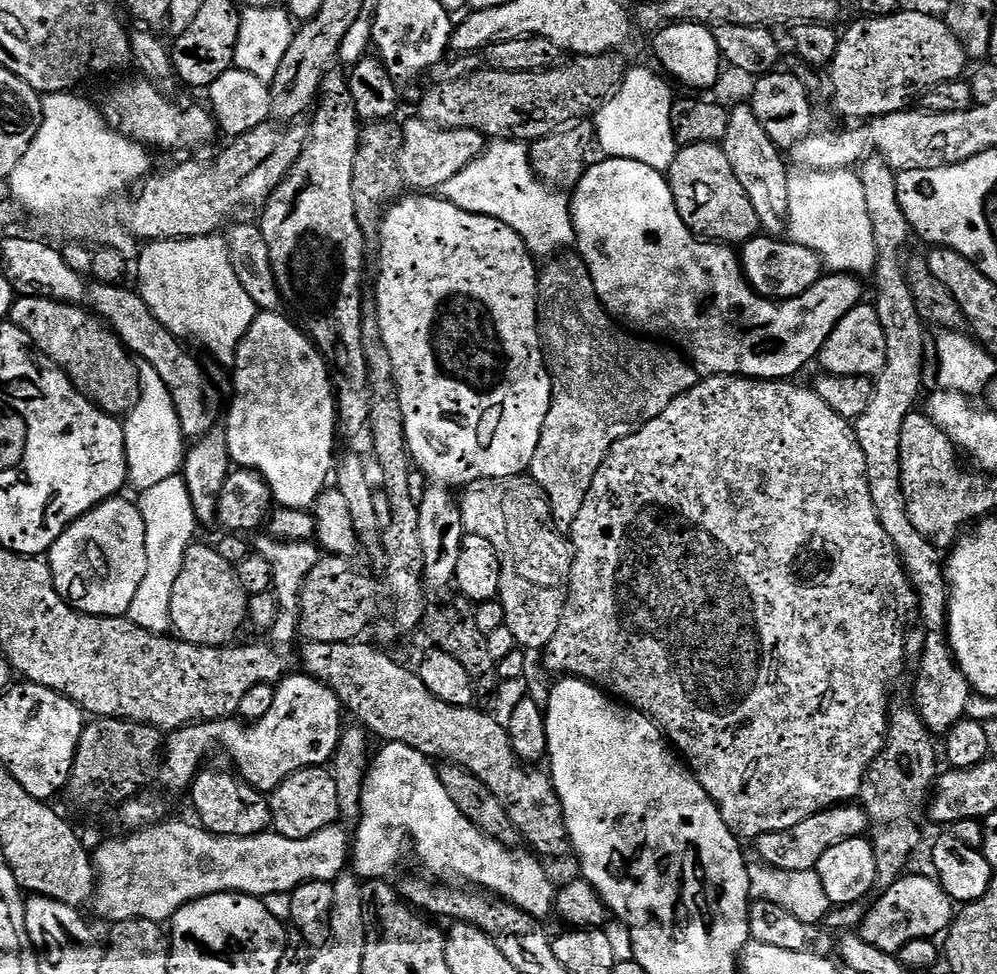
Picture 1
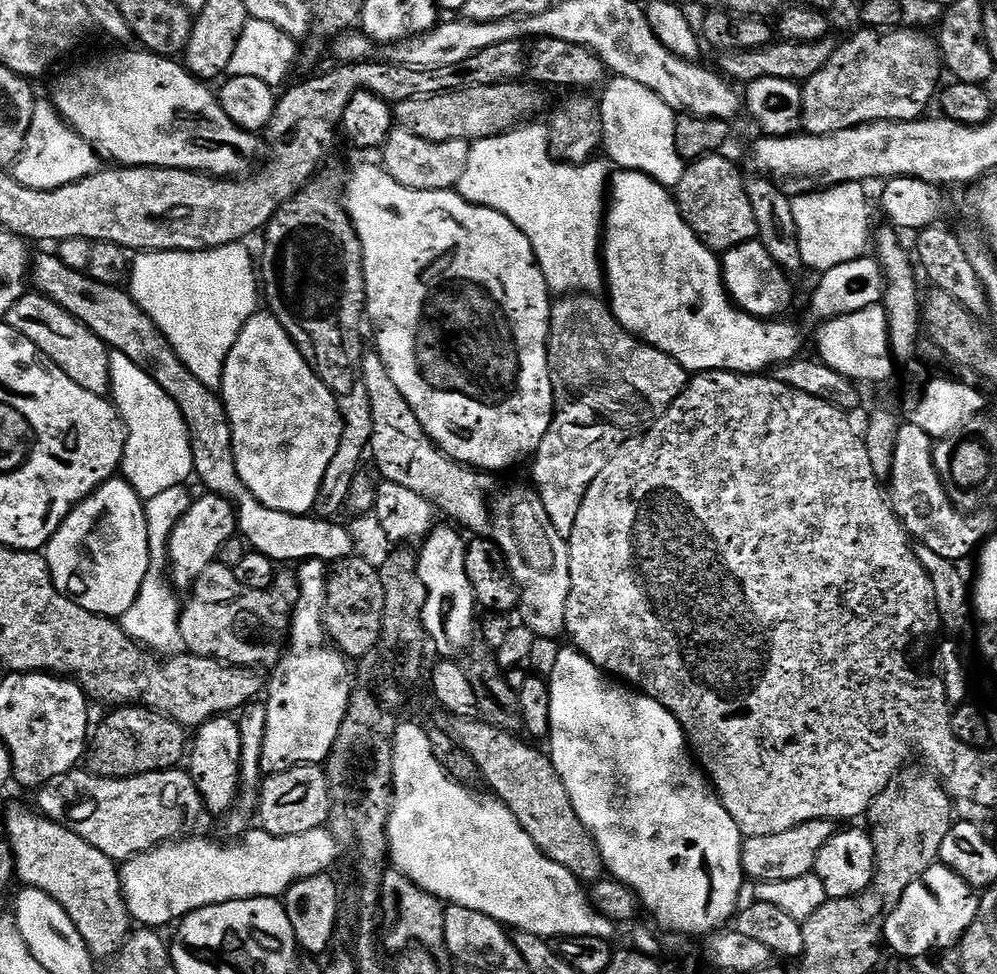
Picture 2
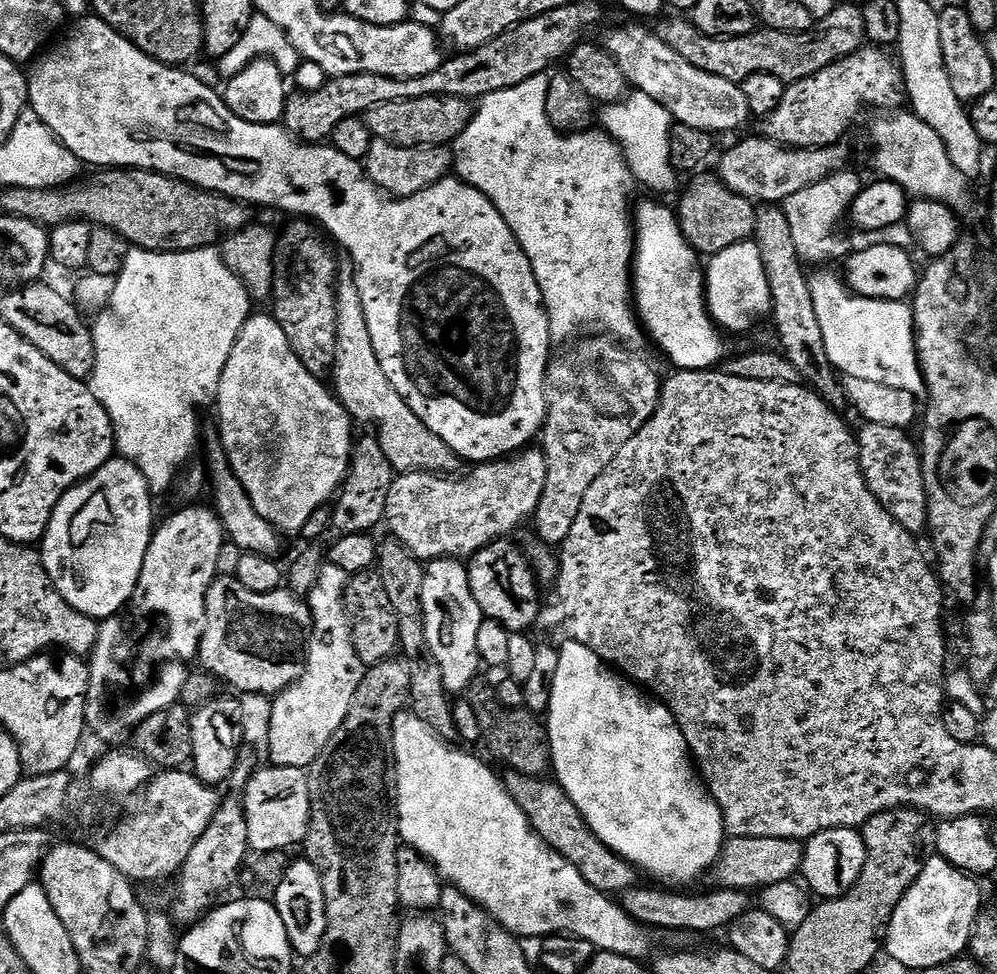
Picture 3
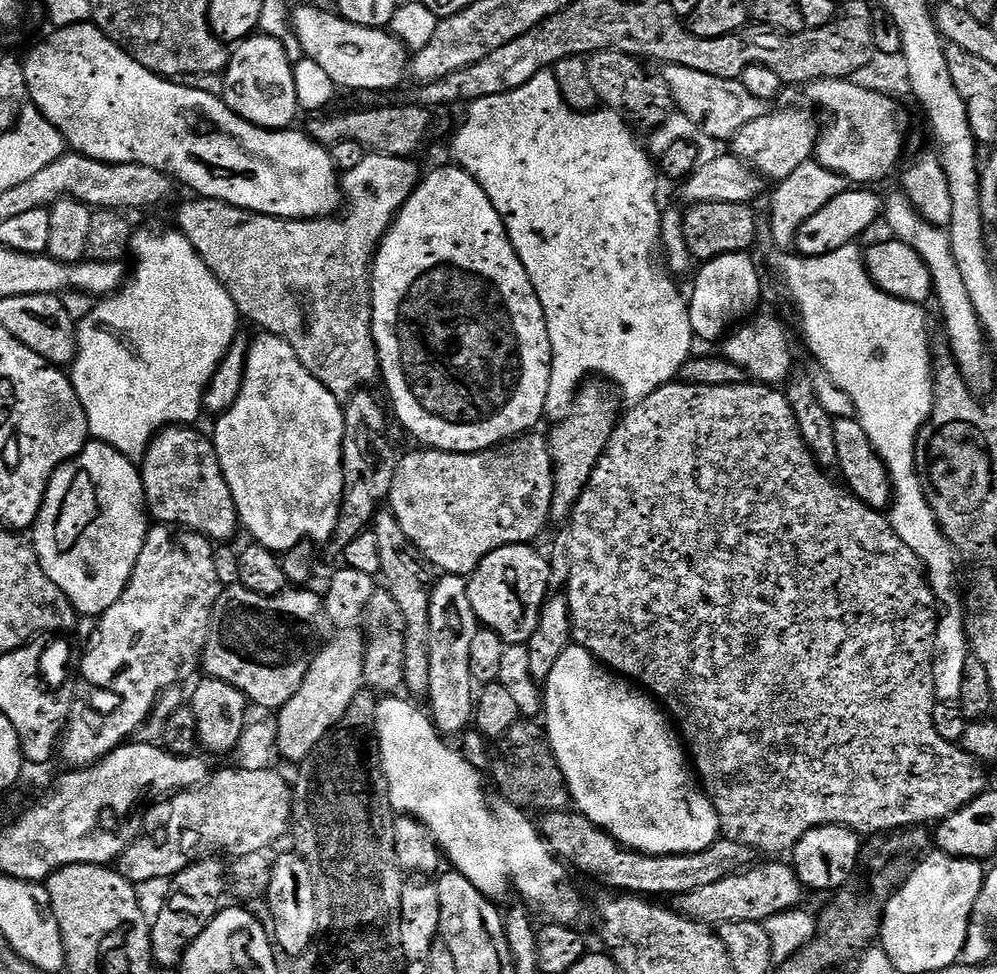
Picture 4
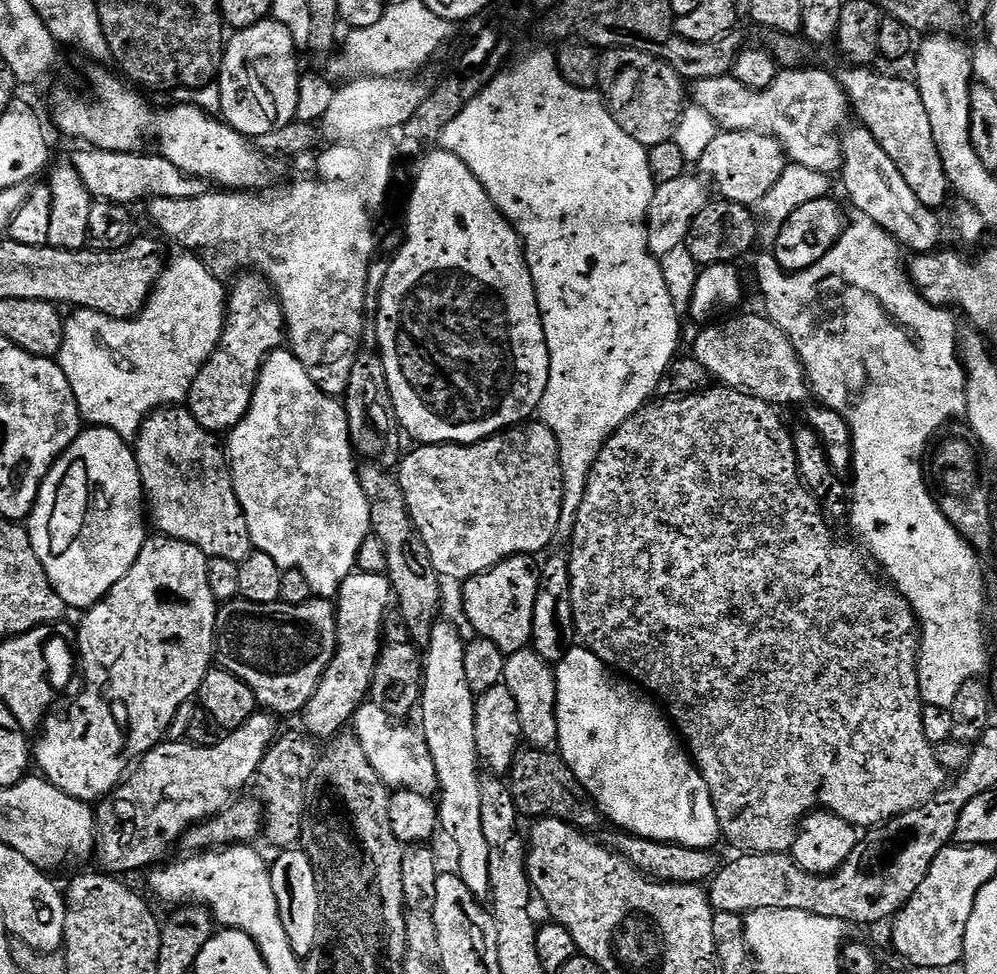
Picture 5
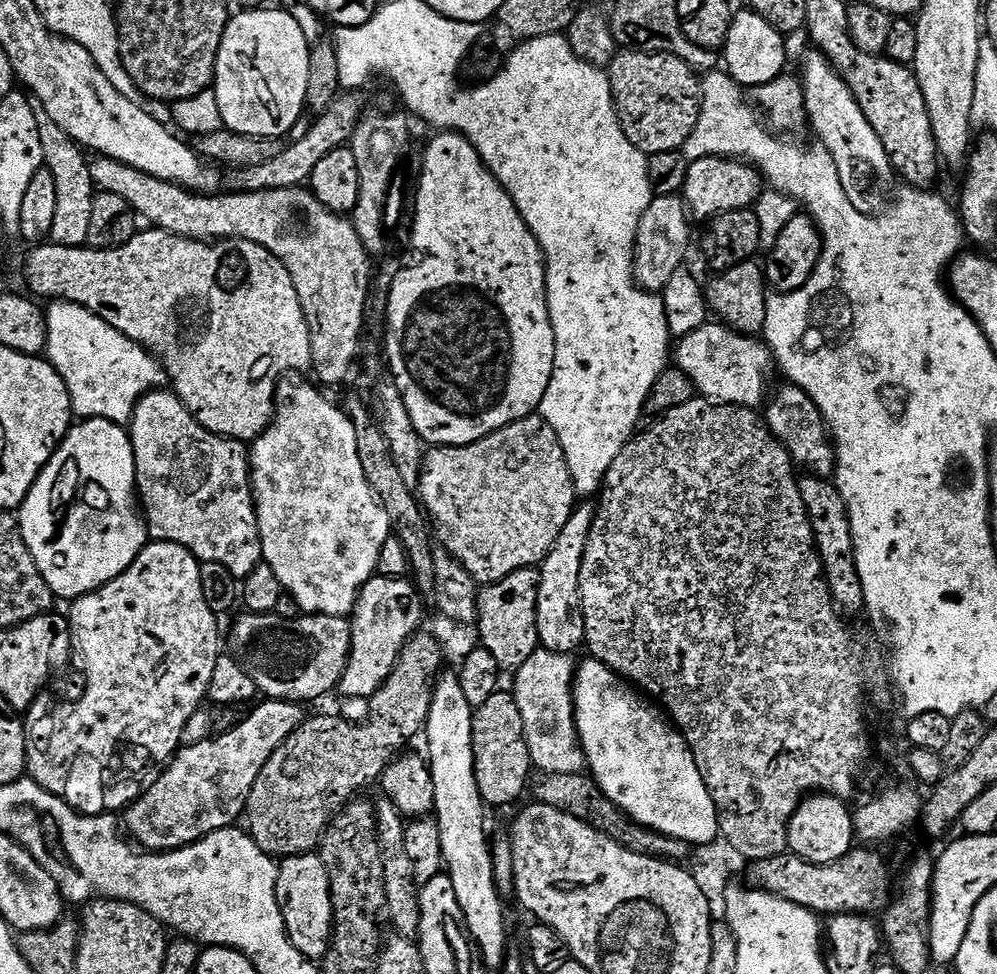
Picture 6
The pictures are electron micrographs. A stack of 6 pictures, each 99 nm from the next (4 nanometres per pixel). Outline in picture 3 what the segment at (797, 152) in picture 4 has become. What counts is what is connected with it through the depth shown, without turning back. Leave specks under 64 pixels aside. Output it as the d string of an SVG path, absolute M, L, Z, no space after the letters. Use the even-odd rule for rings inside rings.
M865 46L859 48L854 54L850 54L846 58L842 58L838 63L826 66L826 70L818 70L818 74L814 74L805 80L796 80L793 84L787 85L784 89L784 97L782 102L778 102L778 106L769 116L763 117L759 121L760 132L759 135L766 140L772 140L775 144L782 144L786 148L830 148L841 143L840 139L848 132L848 127L863 114L867 108L884 108L880 110L896 110L905 103L906 100L906 87L904 84L903 71L895 59L892 60L887 56L889 54L883 47Z

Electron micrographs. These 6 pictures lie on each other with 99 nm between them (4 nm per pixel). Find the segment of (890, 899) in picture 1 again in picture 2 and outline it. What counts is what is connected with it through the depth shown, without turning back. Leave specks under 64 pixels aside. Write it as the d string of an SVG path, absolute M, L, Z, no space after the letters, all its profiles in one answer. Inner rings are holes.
M935 863L924 871L919 880L906 886L890 911L882 920L882 940L888 943L900 956L928 956L939 948L955 949L970 922L976 917L978 907L977 893L968 883L954 874L945 864Z

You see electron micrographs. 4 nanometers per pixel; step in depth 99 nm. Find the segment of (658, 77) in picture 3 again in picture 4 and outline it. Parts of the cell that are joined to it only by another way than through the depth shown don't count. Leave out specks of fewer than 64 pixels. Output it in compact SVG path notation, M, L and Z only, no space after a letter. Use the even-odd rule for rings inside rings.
M677 64L663 65L662 75L672 95L673 105L677 109L681 108L694 123L701 124L705 134L716 140L731 141L738 134L738 130L746 126L746 122L762 118L766 111L765 101L754 98L739 80L714 78L699 70L686 70L686 66Z

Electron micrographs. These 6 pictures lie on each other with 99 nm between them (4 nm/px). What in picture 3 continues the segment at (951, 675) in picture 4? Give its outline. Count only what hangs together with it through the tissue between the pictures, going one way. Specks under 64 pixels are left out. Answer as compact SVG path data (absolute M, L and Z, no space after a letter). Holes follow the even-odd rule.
M832 270L813 271L808 285L814 300L814 314L818 314L818 326L822 326L822 342L826 342L826 354L833 368L845 377L865 379L909 394L923 393L924 379L916 357L916 335L911 307L902 300L871 300L855 296L837 273L835 276L828 271Z

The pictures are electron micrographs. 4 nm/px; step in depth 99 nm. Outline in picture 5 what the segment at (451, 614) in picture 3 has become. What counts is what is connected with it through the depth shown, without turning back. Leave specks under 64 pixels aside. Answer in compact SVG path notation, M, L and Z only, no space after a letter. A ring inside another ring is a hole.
M437 622L432 631L432 640L426 646L426 655L422 660L422 671L424 673L424 683L422 685L422 691L420 699L418 701L418 716L424 719L424 725L422 725L422 731L424 734L424 741L428 744L430 754L434 758L434 764L436 766L436 783L438 785L438 807L440 809L440 828L442 832L445 832L450 839L456 843L456 856L460 859L460 868L458 867L458 875L462 878L462 882L466 882L466 886L470 891L474 893L477 898L484 898L489 895L490 884L490 847L486 844L486 837L482 834L482 815L481 815L481 791L479 790L480 780L482 777L482 765L480 757L476 755L476 743L474 742L474 710L476 709L476 696L470 686L467 685L466 669L464 663L464 649L466 645L465 638L460 637L460 632L452 624L444 624L445 622Z

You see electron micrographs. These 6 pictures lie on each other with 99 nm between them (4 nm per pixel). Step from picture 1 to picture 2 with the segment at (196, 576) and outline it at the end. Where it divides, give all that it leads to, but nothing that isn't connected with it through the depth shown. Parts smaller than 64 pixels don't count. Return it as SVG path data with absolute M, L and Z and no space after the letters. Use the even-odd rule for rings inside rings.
M215 563L202 570L190 595L180 613L180 629L182 642L191 655L253 670L272 670L280 663L290 635L290 616L276 605L271 591L249 590L238 582L233 569Z

